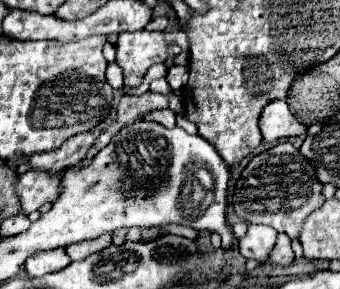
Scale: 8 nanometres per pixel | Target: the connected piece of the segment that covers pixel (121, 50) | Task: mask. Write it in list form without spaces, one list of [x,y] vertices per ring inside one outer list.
[[[122,32],[116,42],[116,62],[124,70],[124,86],[138,87],[146,70],[168,58],[168,42],[164,32]]]

